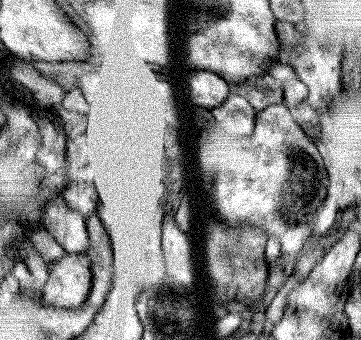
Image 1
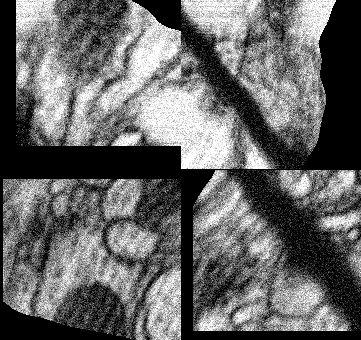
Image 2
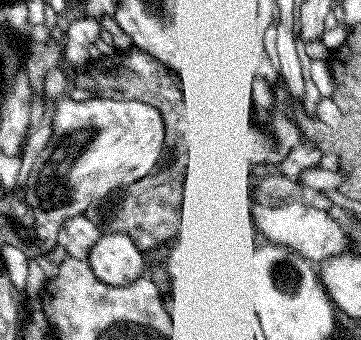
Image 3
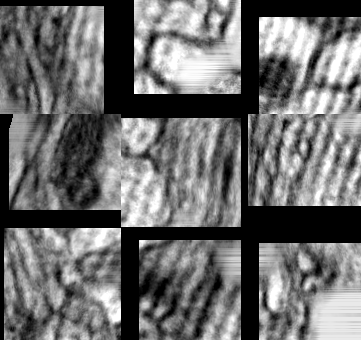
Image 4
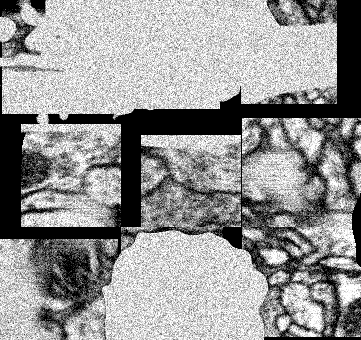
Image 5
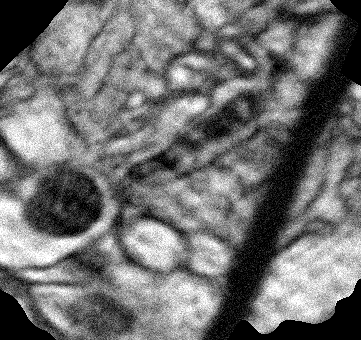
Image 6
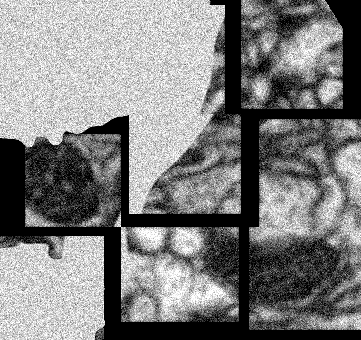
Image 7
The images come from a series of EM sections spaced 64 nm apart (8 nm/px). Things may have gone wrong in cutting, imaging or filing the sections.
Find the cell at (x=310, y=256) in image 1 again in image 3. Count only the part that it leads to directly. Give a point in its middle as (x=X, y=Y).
(x=39, y=58)

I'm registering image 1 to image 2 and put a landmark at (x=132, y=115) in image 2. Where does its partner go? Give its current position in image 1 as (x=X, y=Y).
(x=94, y=267)

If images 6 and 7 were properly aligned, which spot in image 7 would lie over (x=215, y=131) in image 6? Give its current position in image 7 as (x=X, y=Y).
(x=218, y=117)

